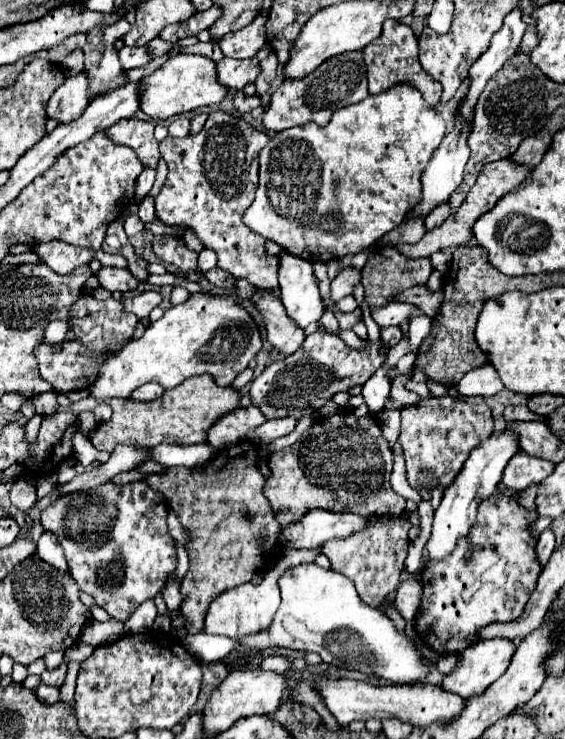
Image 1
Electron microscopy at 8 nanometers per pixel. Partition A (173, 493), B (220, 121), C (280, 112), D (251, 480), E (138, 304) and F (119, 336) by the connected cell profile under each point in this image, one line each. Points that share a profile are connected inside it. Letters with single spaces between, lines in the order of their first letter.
A D
B
C
E
F

